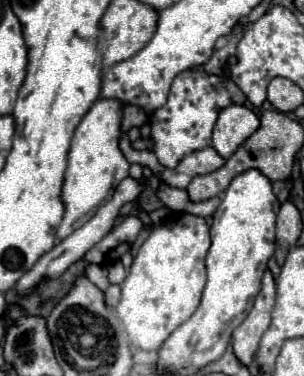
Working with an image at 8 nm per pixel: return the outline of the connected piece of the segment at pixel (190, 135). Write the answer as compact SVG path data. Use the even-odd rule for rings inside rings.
M182 72L172 82L172 90L168 102L158 108L152 118L152 150L158 156L160 164L166 168L176 168L176 164L190 152L202 150L212 142L212 128L220 110L232 104L244 104L246 96L232 80L224 80L222 76L210 76L206 72Z

